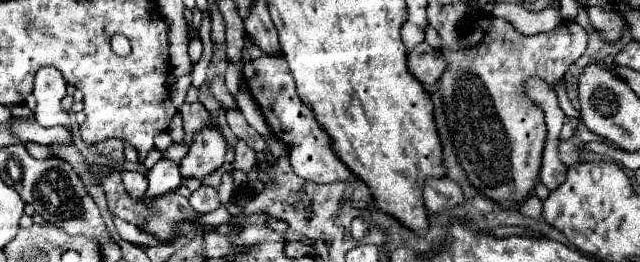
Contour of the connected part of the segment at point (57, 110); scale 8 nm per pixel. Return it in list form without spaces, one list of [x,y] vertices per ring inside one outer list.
[[[41,68],[35,74],[33,96],[37,98],[35,118],[41,126],[69,126],[69,114],[61,108],[61,98],[65,96],[67,82],[61,78],[59,70]]]

